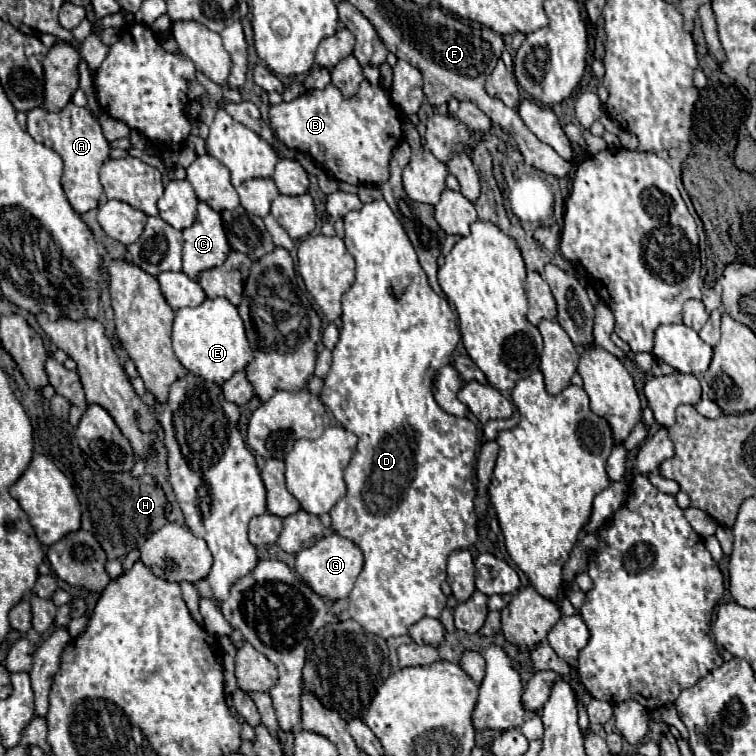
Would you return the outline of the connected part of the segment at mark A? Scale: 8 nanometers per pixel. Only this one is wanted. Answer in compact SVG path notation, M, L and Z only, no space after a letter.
M69 102L59 112L49 112L45 108L35 108L27 114L27 132L31 138L47 148L53 148L63 158L63 190L77 214L85 214L97 208L99 198L103 194L103 186L99 182L99 170L105 160L109 160L109 142L103 136L99 122L87 108L79 108Z

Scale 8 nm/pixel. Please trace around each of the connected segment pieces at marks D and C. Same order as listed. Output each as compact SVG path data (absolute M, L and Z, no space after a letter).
M373 200L369 204L363 204L361 210L349 212L345 218L345 246L351 252L351 256L357 262L357 280L355 284L345 292L343 296L343 326L339 330L339 342L333 348L333 364L329 374L323 378L323 388L321 388L321 400L329 408L329 412L341 422L341 426L353 434L357 434L357 450L355 456L345 472L347 480L347 494L343 500L335 504L331 510L331 520L333 520L333 530L339 532L341 536L347 536L349 540L355 540L359 548L365 554L365 566L355 582L355 588L349 594L349 616L359 622L367 632L381 636L381 638L391 638L391 636L403 636L407 634L407 628L421 618L439 618L447 598L443 598L441 584L445 582L445 566L447 566L447 552L453 552L455 548L471 548L477 540L477 514L473 510L473 498L475 498L475 464L477 464L477 428L469 418L457 418L439 408L439 404L433 398L431 386L433 386L433 376L435 372L451 362L451 354L461 338L457 318L449 306L449 302L435 294L427 282L427 276L423 268L417 262L415 248L403 228L403 224L397 220L393 210L385 200Z
M199 202L195 222L183 230L183 272L197 280L203 268L223 264L229 250L221 214L205 202Z

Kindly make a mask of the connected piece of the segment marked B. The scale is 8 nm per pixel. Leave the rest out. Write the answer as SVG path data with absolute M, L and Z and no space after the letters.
M363 80L359 84L359 92L351 98L345 98L341 90L333 84L327 84L323 90L305 90L299 98L291 102L281 102L281 104L271 106L269 124L285 146L307 152L325 172L333 172L335 180L357 184L357 186L359 184L383 184L387 180L391 152L403 138L401 114L391 102L387 90L381 84L371 84L369 80Z

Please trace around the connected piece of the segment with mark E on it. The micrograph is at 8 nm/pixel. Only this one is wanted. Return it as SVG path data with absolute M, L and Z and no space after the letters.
M207 298L195 308L177 310L171 340L179 362L189 372L203 376L205 380L215 380L215 384L227 382L235 372L239 372L239 368L245 368L253 356L243 320L237 308L227 298Z

